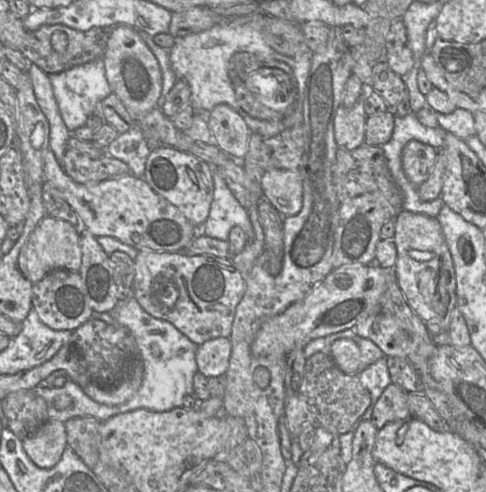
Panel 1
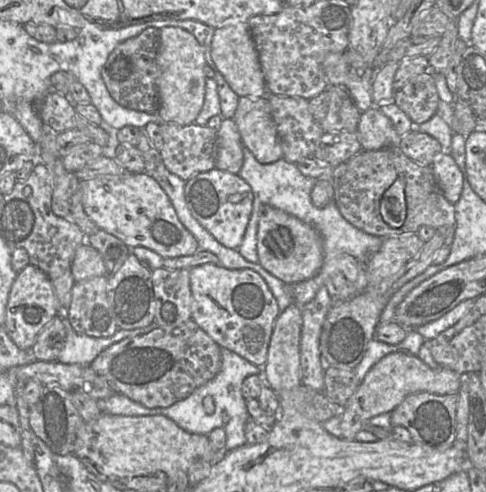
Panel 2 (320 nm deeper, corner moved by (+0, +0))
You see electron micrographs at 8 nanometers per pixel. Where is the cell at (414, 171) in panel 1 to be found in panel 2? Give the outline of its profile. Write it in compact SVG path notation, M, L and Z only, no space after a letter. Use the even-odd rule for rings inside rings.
M442 152L430 167L444 197L455 204L461 195L464 177L452 156Z

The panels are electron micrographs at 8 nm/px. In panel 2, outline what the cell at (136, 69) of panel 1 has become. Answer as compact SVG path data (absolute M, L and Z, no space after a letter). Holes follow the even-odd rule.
M180 27L160 29L160 46L157 56L157 90L160 105L157 111L160 123L189 125L196 121L204 99L206 86L206 60L203 47L193 34Z

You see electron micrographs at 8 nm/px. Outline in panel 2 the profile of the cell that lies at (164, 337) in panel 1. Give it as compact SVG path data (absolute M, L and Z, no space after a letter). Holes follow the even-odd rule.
M226 348L221 349L221 368L218 374L211 381L194 390L185 399L177 401L167 408L147 408L124 395L115 394L103 400L97 400L102 412L124 416L163 415L173 420L186 432L206 436L216 428L223 428L226 433L224 452L246 445L244 428L250 416L241 386L246 377L259 375L262 369Z

